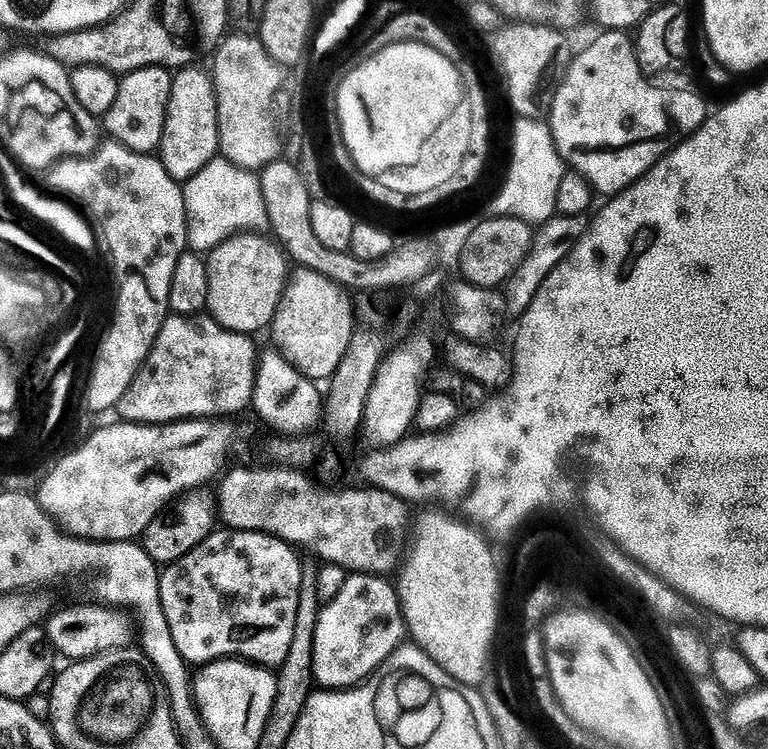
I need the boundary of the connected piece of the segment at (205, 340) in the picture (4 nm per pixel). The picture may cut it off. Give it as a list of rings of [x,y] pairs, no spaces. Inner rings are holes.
[[[180,318],[175,323],[165,324],[164,329],[158,334],[156,346],[152,353],[148,355],[148,361],[140,367],[136,381],[128,387],[128,392],[121,398],[118,405],[118,412],[121,412],[125,421],[134,424],[170,424],[177,420],[190,420],[193,418],[232,418],[235,412],[240,412],[245,407],[251,405],[254,386],[256,385],[256,365],[258,363],[258,347],[256,348],[255,339],[249,338],[242,332],[227,332],[221,328],[215,320],[211,318]]]

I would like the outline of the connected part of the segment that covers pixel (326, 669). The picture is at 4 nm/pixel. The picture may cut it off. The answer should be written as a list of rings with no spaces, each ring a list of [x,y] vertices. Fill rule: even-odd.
[[[380,574],[349,575],[346,586],[342,586],[338,598],[327,601],[320,609],[318,626],[314,634],[315,683],[324,690],[347,690],[363,684],[369,677],[376,675],[383,664],[406,640],[404,609],[400,606],[400,593]]]

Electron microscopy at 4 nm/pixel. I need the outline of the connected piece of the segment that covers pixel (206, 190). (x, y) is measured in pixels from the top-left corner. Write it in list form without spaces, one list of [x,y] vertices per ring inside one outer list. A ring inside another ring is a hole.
[[[227,162],[207,164],[199,174],[190,177],[183,185],[186,214],[188,215],[188,248],[197,254],[207,254],[231,236],[245,232],[259,233],[269,227],[266,200],[260,186],[260,177],[255,171],[237,168]]]

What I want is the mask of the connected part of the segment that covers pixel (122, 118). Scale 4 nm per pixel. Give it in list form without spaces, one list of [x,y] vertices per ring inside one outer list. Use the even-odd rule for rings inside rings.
[[[143,68],[127,73],[120,80],[118,98],[114,106],[102,117],[102,128],[113,141],[135,152],[152,154],[159,149],[166,126],[166,114],[170,106],[173,73],[169,69]]]

